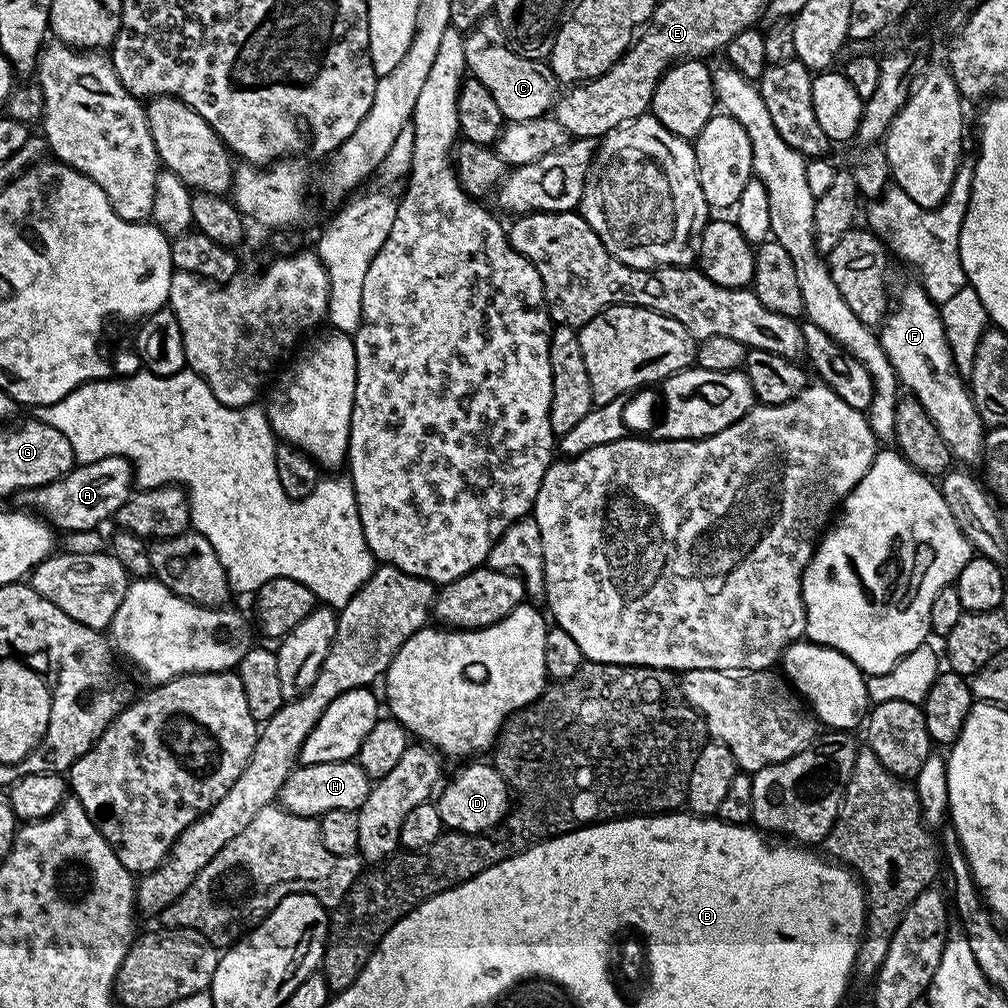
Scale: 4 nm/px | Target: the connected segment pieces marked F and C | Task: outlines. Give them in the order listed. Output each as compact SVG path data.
M921 286L902 289L900 297L897 300L895 297L894 307L884 317L878 335L882 350L886 350L894 366L897 381L903 387L905 384L907 391L915 396L926 414L930 414L934 426L938 426L938 434L942 434L953 457L959 463L961 460L964 466L979 465L984 455L986 425L974 406L965 377L956 369L940 321L939 307L927 296L926 290Z
M489 18L475 24L464 37L464 49L471 79L482 82L482 86L490 90L505 121L529 120L547 116L553 111L558 99L558 81L552 74L551 63L518 55L508 46L496 19Z

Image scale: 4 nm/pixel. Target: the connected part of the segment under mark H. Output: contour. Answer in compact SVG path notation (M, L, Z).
M355 759L342 762L318 762L317 764L300 764L293 767L288 780L282 786L278 797L279 807L290 814L319 818L330 810L356 812L370 794L373 781L369 780L366 770Z

